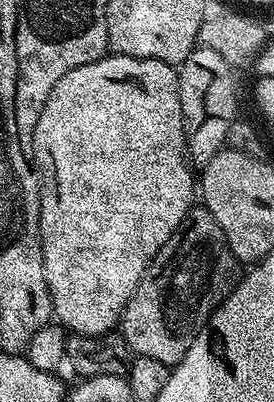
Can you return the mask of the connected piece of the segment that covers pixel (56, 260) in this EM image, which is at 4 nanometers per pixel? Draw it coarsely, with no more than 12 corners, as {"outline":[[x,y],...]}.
{"outline":[[107,54],[34,131],[63,328],[119,327],[196,204],[178,68]]}

